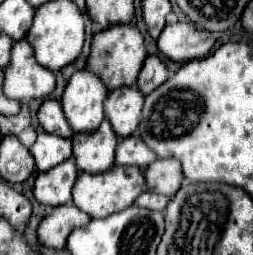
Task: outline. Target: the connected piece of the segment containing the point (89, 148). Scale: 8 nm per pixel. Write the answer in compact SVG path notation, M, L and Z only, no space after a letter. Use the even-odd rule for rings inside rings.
M107 120L93 132L73 134L71 140L73 158L81 172L103 172L115 164L115 146L119 138Z

